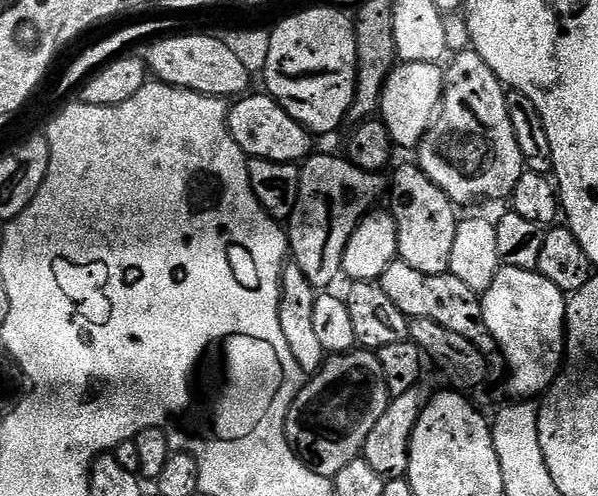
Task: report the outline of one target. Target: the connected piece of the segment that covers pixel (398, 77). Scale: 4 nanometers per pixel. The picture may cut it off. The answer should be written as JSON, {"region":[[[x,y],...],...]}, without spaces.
{"region":[[[401,62],[389,73],[379,107],[380,121],[385,123],[394,147],[401,146],[409,152],[416,151],[425,139],[433,120],[441,109],[441,98],[445,95],[445,70],[438,64],[415,64]]]}

